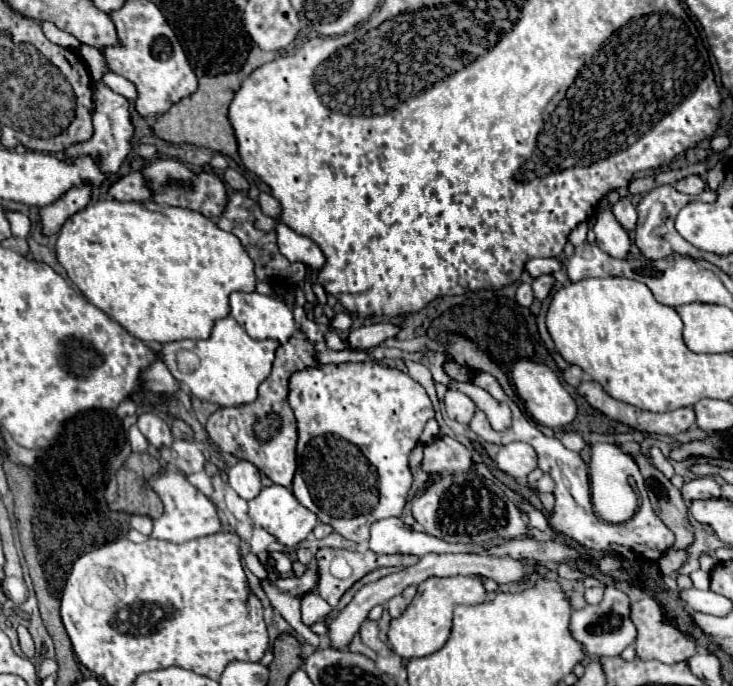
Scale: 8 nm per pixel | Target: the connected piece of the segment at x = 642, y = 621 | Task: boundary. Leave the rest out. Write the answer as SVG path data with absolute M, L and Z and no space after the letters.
M644 595L642 599L638 599L630 605L630 621L634 623L634 627L638 631L634 647L636 647L636 655L642 661L656 659L656 661L662 661L666 665L672 665L672 663L688 661L696 653L696 643L686 633L678 631L670 621L666 621L666 611L650 595Z

